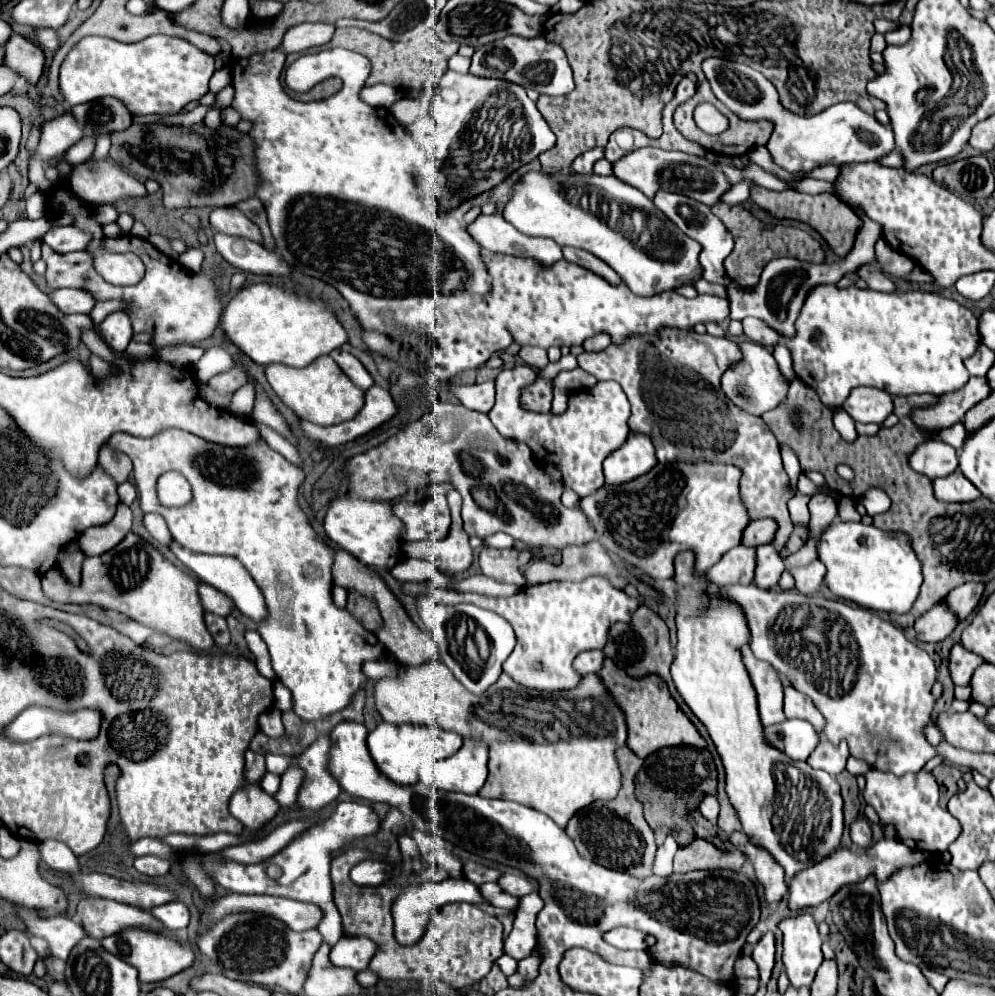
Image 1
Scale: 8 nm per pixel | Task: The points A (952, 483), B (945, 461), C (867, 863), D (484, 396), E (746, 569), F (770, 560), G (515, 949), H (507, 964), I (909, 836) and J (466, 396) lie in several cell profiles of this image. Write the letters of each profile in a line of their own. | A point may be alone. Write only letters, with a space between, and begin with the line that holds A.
A
B
C
D J
E
F
G
H
I

